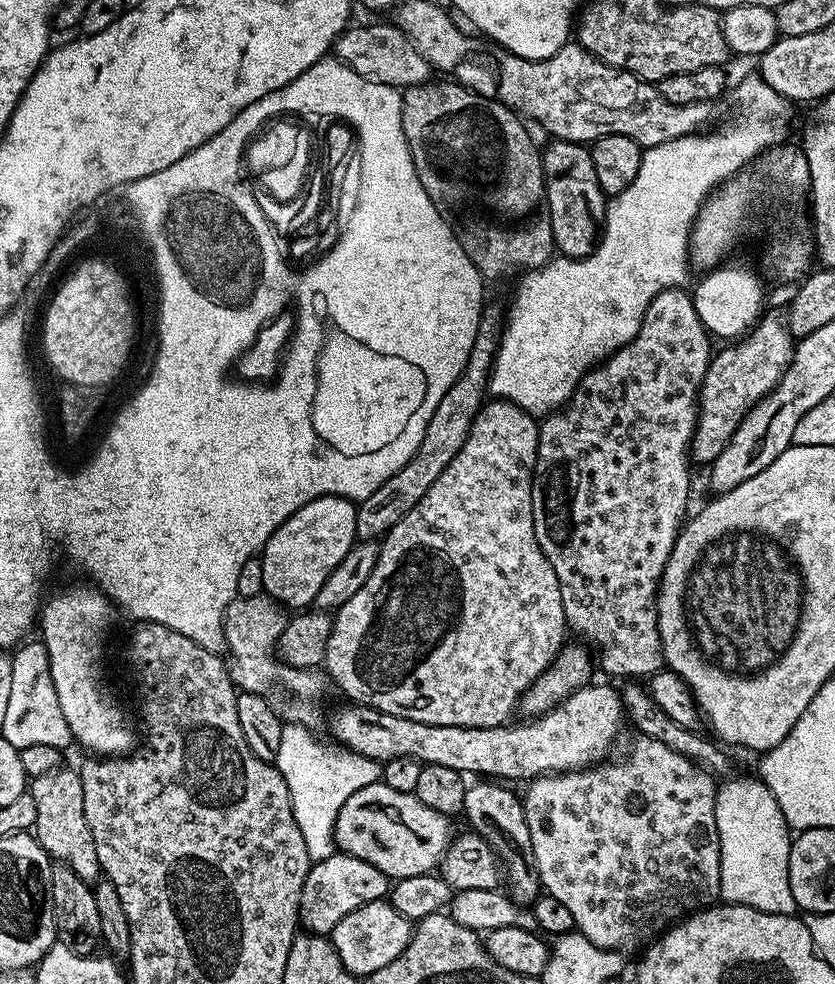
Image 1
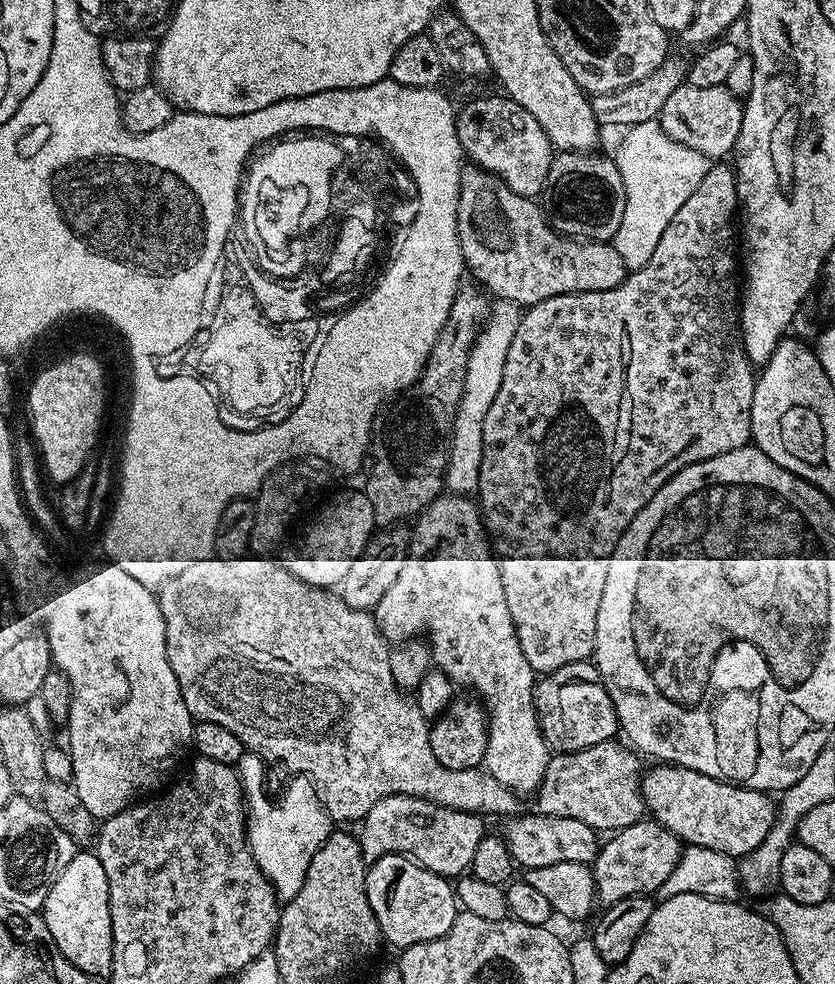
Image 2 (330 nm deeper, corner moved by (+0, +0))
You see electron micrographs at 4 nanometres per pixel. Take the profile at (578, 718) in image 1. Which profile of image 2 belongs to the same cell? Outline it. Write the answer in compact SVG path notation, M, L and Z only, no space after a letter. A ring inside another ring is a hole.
M663 762L657 763L656 768L652 768L643 773L640 789L644 795L644 807L650 813L651 819L656 820L662 826L666 826L666 830L670 830L677 838L680 839L685 845L688 846L702 846L706 850L718 850L722 854L733 858L743 858L748 853L755 850L755 848L763 842L767 834L770 832L770 828L774 826L776 820L776 814L778 811L777 805L774 803L773 797L766 792L759 792L757 788L741 788L738 784L728 784L724 780L718 778L710 778L706 774L702 774L698 770L690 770L689 768L678 768L675 764L665 764Z

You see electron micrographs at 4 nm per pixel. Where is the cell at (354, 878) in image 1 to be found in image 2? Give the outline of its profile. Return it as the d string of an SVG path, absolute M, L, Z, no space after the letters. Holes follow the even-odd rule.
M394 794L374 802L359 825L358 839L365 861L386 854L407 854L426 870L445 878L463 877L471 869L472 859L486 835L485 821L475 812L463 812L441 804L431 804L420 796Z

